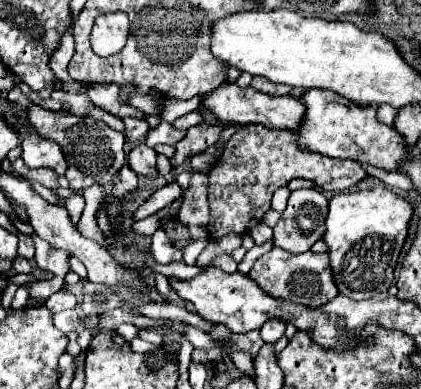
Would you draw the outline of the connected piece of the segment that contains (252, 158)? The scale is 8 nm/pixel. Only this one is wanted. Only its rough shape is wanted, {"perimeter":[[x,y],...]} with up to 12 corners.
{"perimeter":[[258,123],[226,141],[208,173],[212,239],[248,233],[272,193],[302,177],[342,193],[352,159],[292,149]]}

